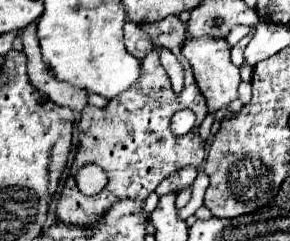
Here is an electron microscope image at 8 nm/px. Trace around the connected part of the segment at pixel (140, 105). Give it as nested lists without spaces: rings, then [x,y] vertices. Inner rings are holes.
[[[167,16],[161,22],[161,28],[143,28],[155,48],[147,54],[147,58],[141,62],[141,76],[137,78],[131,88],[115,96],[113,100],[107,102],[105,108],[95,108],[95,106],[85,106],[81,110],[81,120],[79,120],[79,146],[77,154],[73,160],[73,172],[69,174],[63,194],[57,202],[57,218],[65,224],[91,224],[115,204],[115,200],[123,198],[133,198],[133,200],[145,200],[155,188],[161,184],[163,178],[167,178],[171,172],[177,172],[185,166],[195,166],[199,168],[205,160],[205,142],[199,136],[199,126],[203,118],[207,116],[207,106],[203,100],[203,94],[199,92],[199,86],[195,84],[193,70],[189,60],[183,60],[185,66],[185,88],[177,96],[171,90],[169,76],[163,70],[159,62],[159,48],[171,50],[175,56],[181,56],[181,46],[185,40],[185,24],[177,16]],[[189,108],[197,116],[195,128],[185,134],[185,136],[175,136],[169,128],[171,118],[175,112]],[[83,164],[97,164],[101,166],[107,176],[109,184],[103,194],[99,196],[83,196],[75,188],[75,170],[79,170]]]

